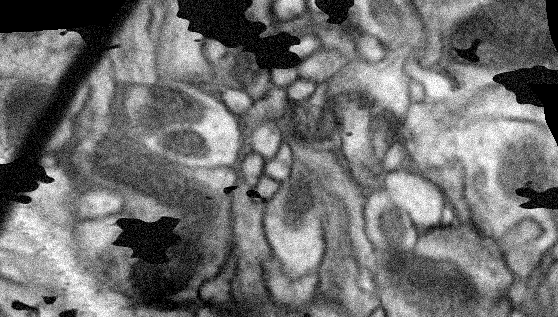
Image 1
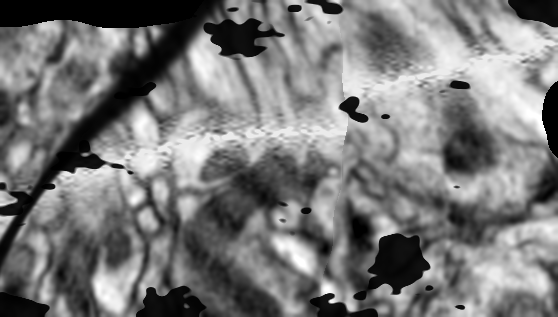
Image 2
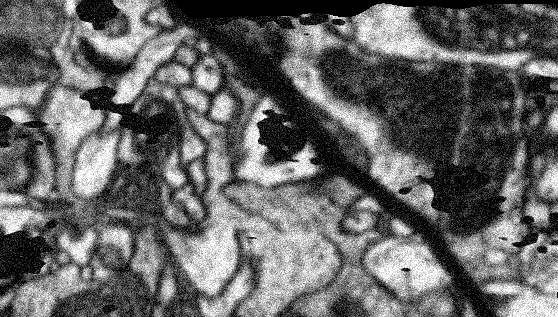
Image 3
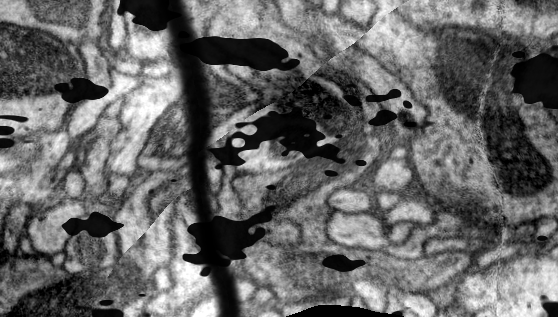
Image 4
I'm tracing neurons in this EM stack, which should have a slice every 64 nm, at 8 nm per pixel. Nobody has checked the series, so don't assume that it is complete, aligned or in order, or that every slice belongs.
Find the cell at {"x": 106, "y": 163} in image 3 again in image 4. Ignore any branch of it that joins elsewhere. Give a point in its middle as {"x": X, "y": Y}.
{"x": 118, "y": 185}

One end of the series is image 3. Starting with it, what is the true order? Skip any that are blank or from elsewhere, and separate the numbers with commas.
3, 4, 1, 2

